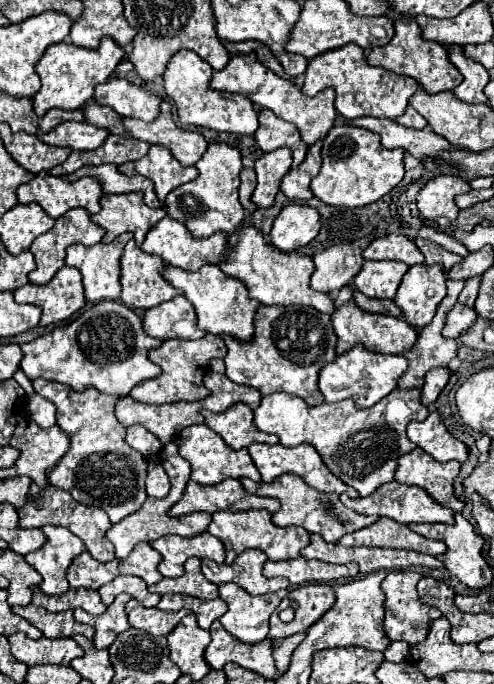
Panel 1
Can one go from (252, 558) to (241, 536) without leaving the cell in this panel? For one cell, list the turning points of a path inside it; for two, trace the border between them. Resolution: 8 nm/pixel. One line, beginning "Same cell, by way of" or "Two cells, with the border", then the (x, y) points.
Two cells, with the border (225, 562), (227, 564), (234, 563), (236, 557), (240, 553), (246, 551), (246, 549), (261, 549), (268, 556), (268, 560)

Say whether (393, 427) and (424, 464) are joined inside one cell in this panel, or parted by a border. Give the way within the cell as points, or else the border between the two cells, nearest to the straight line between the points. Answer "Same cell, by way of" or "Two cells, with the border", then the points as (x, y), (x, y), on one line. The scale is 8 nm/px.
Two cells, with the border (395, 480), (395, 474), (397, 471), (398, 459), (400, 458), (400, 455), (410, 453), (410, 451), (413, 451), (417, 446)

